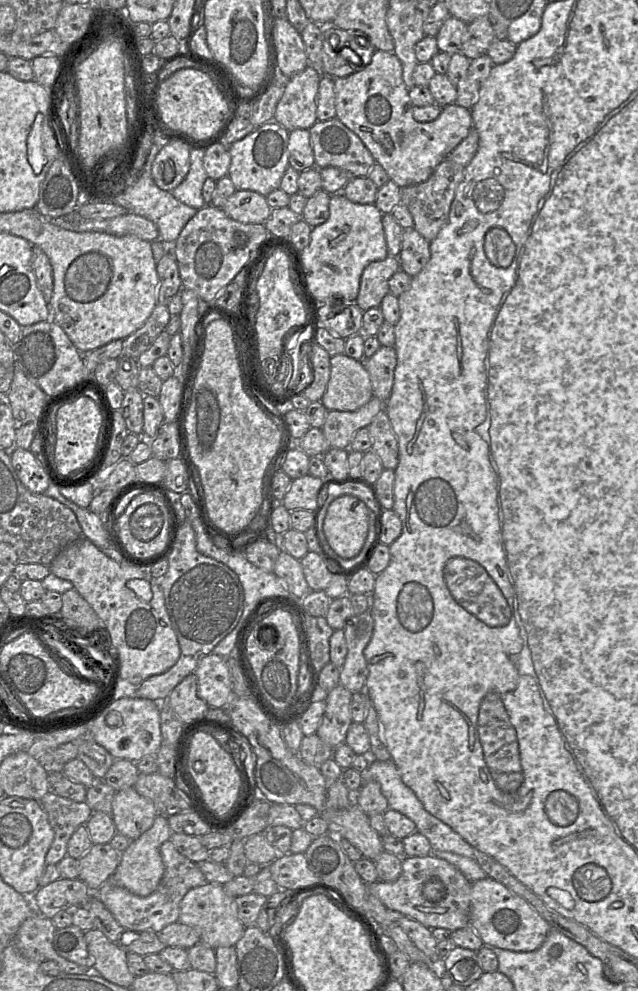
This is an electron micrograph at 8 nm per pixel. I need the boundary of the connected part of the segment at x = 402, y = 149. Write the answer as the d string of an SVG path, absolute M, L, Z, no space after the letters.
M376 49L370 64L346 77L334 79L336 117L353 131L400 188L426 181L437 166L468 136L473 127L471 111L455 103L442 108L440 115L431 122L418 122L413 117L413 107L403 79L402 63L394 52Z

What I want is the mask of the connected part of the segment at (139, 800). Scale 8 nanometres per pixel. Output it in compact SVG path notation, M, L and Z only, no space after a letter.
M134 787L116 790L111 816L118 833L135 840L153 825L157 815L154 803Z

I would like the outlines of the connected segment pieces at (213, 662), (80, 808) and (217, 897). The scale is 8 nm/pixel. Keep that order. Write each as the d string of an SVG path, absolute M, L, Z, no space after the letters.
M211 653L200 660L194 674L198 695L210 708L226 707L232 699L227 657Z
M51 790L39 801L54 830L54 839L46 855L46 863L57 864L67 855L68 841L74 831L85 825L93 811L85 801L76 802Z
M212 882L192 888L185 894L180 902L178 921L192 927L198 933L200 942L213 949L235 947L245 930L237 914L235 898L225 892L223 885Z

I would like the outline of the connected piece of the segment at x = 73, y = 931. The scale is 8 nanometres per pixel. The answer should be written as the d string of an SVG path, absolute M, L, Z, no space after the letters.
M74 925L56 929L53 947L61 957L92 970L94 959L88 951L84 932Z

